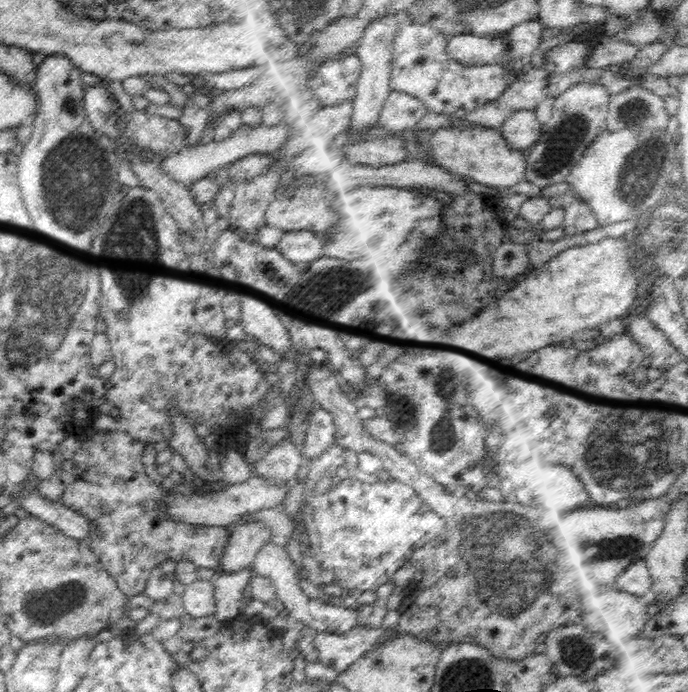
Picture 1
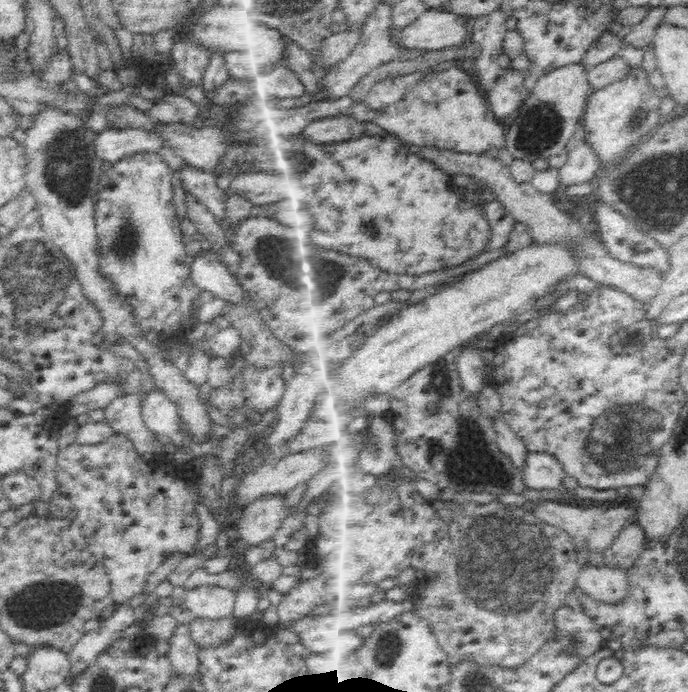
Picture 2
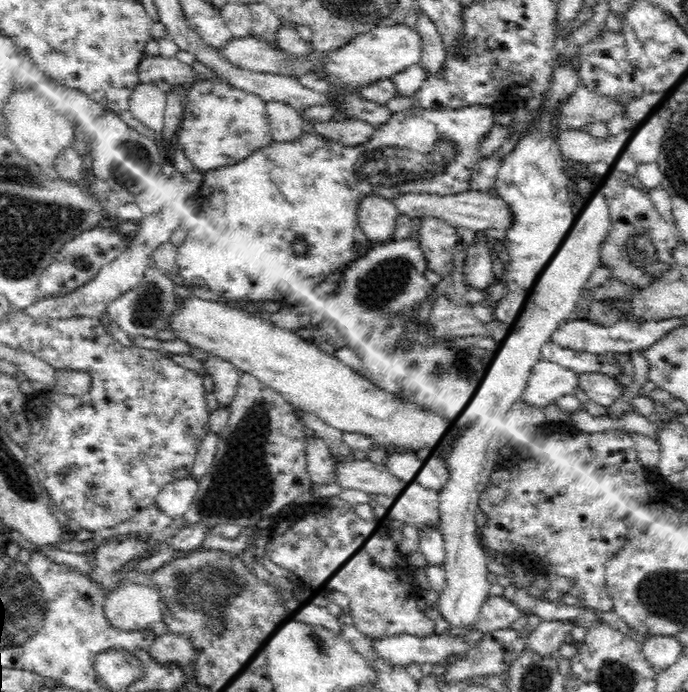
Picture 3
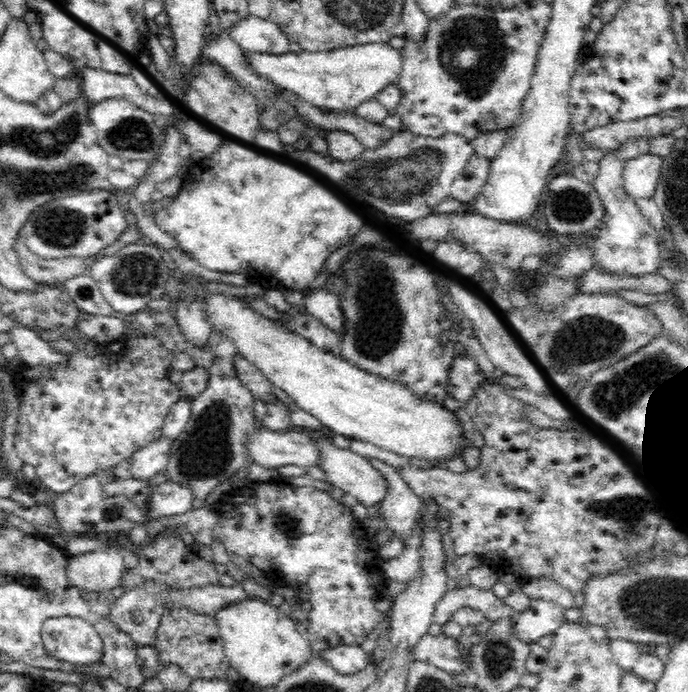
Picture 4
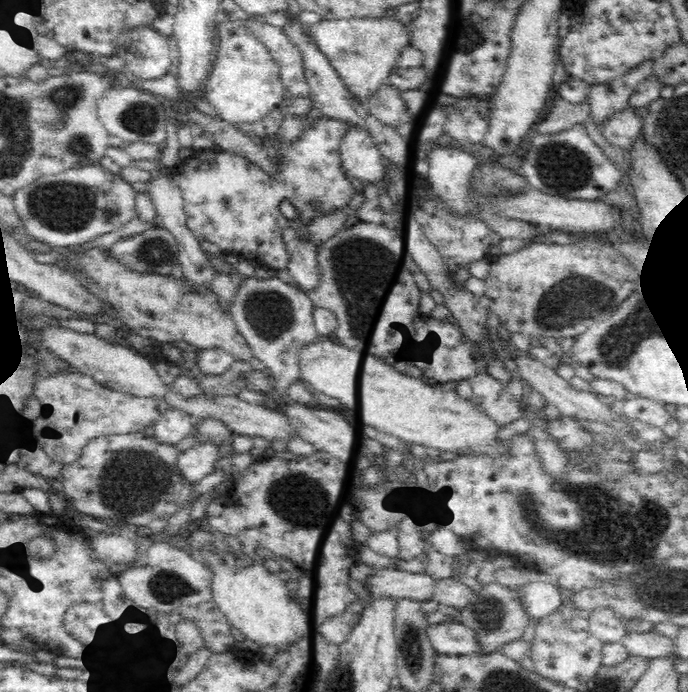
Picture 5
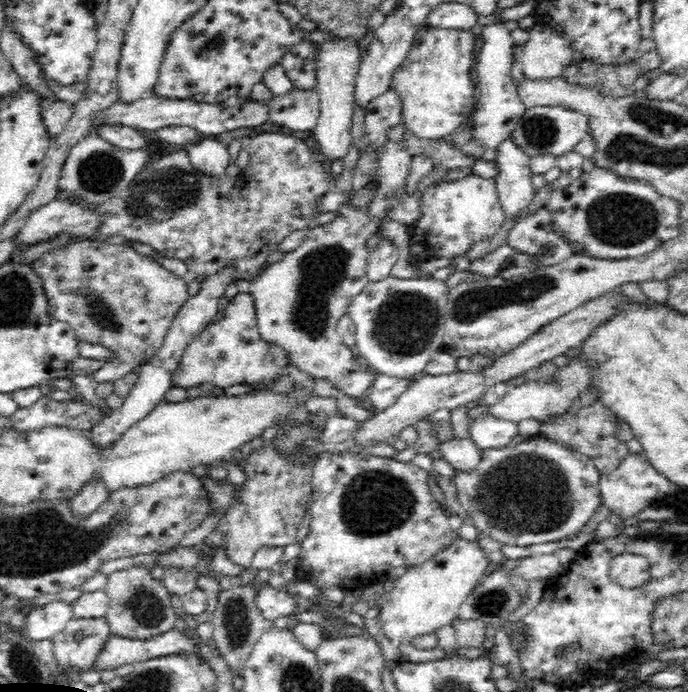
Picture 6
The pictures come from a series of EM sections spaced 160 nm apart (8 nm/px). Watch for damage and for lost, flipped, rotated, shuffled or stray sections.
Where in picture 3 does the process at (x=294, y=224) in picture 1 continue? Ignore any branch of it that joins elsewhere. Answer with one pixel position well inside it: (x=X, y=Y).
(x=479, y=211)

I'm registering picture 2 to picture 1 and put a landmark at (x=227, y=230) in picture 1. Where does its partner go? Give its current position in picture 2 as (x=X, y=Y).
(x=220, y=202)

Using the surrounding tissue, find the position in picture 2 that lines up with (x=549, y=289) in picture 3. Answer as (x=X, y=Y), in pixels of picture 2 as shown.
(x=117, y=300)

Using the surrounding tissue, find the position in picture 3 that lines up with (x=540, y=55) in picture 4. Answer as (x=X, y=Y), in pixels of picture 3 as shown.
(x=546, y=35)

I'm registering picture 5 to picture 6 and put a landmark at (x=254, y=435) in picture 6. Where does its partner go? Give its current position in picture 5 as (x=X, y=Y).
(x=394, y=424)

